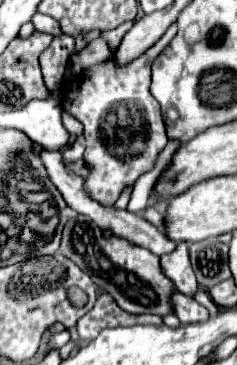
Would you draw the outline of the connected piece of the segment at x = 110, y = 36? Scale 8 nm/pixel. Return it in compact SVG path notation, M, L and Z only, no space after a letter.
M124 22L122 26L118 26L118 28L114 28L114 30L106 30L106 32L102 32L100 38L104 38L104 40L108 42L108 46L112 48L112 52L114 52L114 50L120 46L124 34L126 34L132 26L134 26L134 22Z

